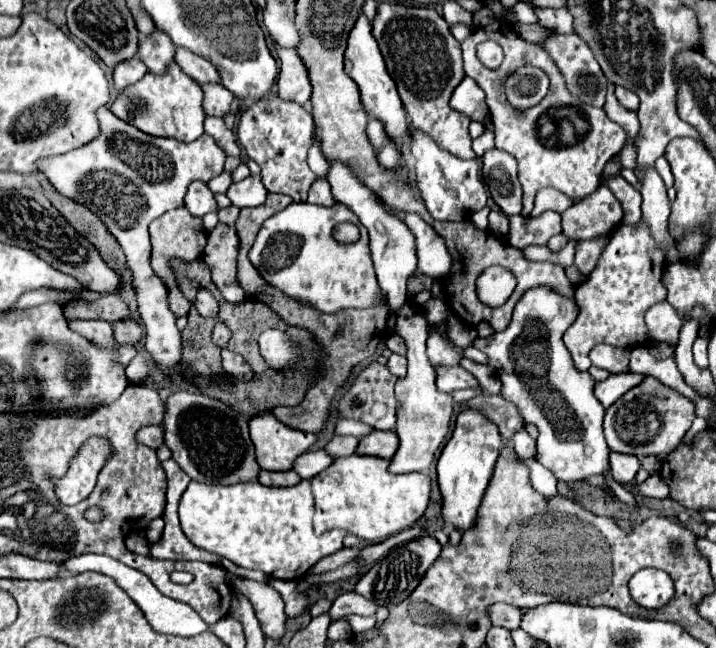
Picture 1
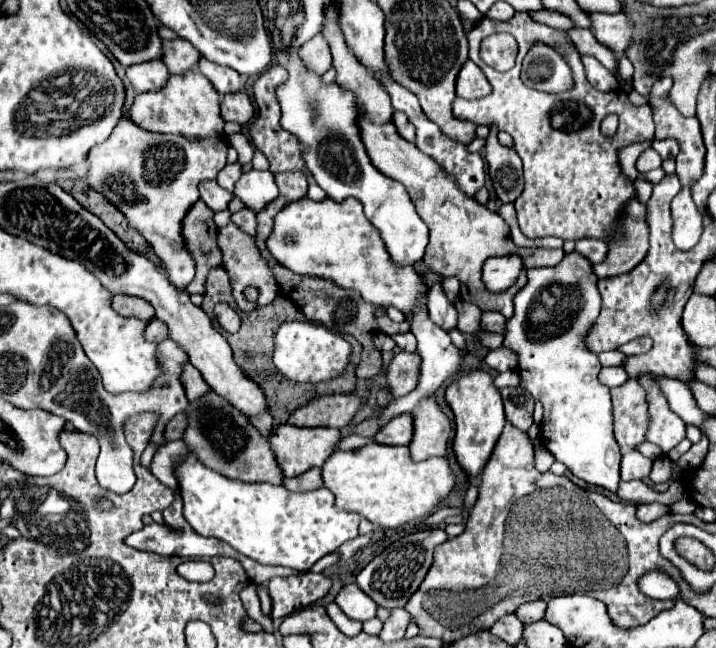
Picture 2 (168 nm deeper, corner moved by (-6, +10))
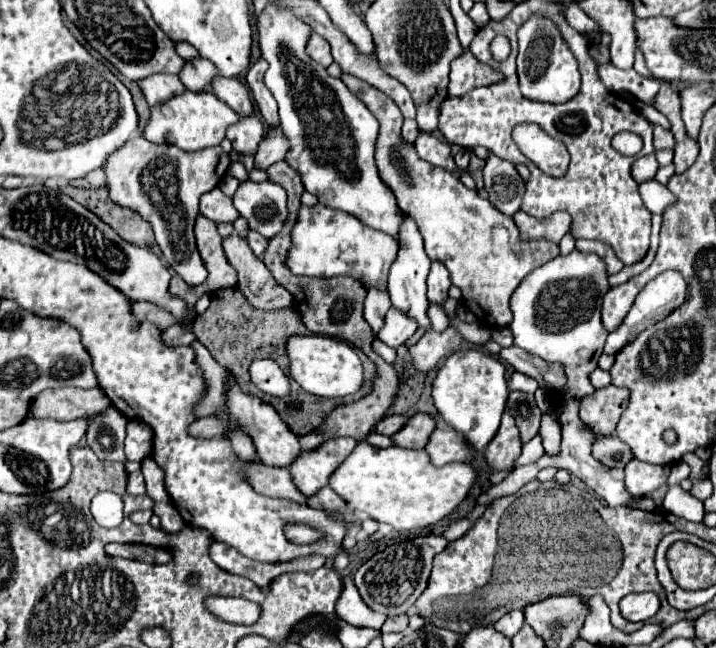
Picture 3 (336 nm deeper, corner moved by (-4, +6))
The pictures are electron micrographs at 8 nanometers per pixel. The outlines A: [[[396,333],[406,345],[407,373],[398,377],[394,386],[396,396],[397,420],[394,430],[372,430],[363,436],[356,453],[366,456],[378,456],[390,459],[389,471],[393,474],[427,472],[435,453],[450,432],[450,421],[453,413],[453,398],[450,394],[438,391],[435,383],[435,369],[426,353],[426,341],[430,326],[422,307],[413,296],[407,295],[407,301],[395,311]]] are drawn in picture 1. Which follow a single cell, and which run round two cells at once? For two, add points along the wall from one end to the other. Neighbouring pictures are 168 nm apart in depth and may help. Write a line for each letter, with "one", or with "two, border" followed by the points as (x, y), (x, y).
A: two, border (394, 430), (398, 438), (398, 447), (391, 459)

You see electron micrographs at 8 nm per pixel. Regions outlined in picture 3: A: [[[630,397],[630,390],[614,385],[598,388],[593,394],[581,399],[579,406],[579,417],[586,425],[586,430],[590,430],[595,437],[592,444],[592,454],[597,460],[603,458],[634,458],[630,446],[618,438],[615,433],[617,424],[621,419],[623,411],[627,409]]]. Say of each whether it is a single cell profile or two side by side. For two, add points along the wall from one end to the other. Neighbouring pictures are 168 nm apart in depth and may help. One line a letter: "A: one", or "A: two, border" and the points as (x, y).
A: two, border (586, 425), (590, 425), (603, 434), (614, 432)

